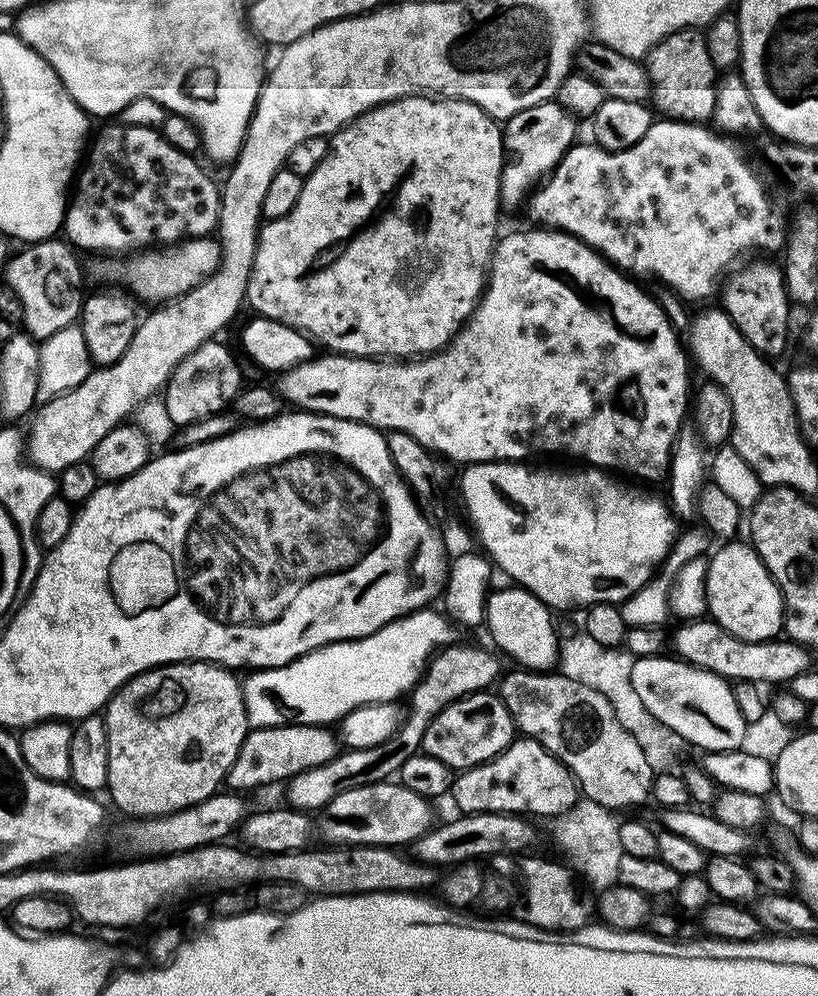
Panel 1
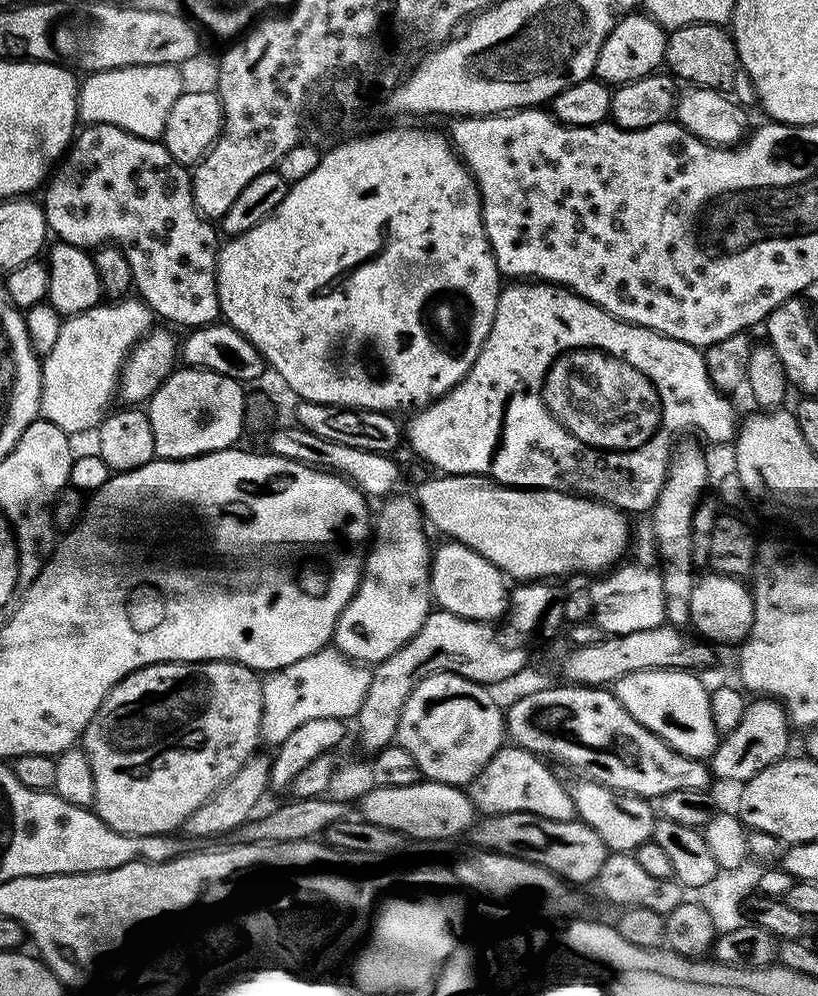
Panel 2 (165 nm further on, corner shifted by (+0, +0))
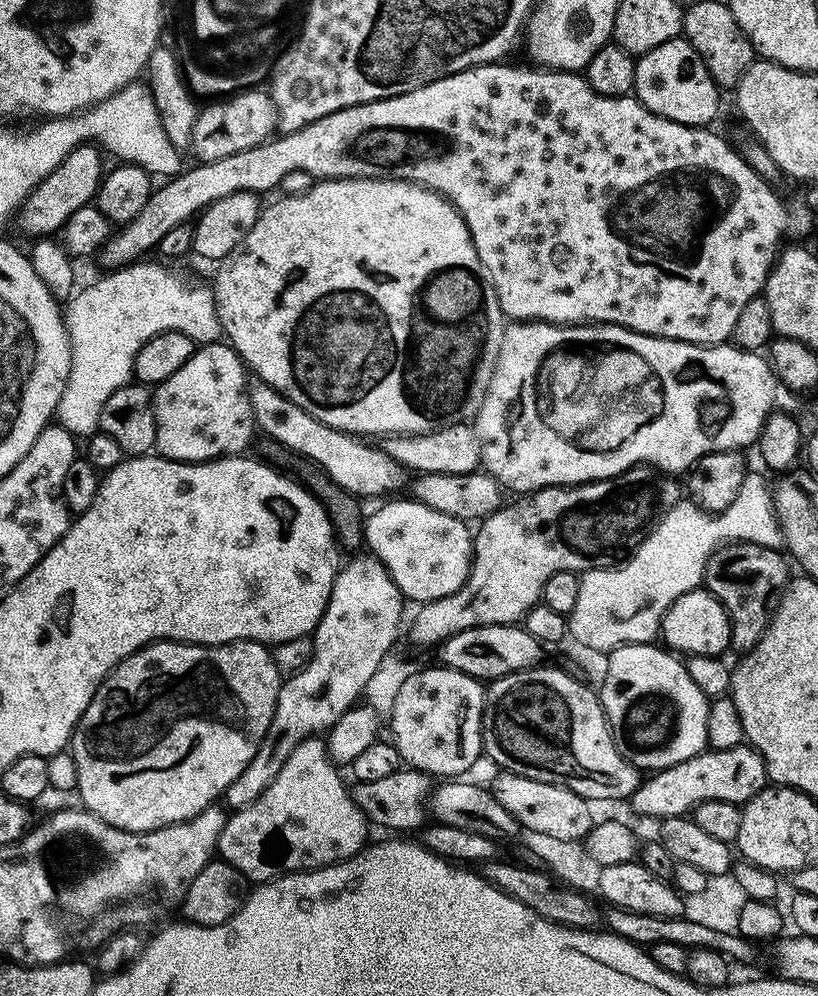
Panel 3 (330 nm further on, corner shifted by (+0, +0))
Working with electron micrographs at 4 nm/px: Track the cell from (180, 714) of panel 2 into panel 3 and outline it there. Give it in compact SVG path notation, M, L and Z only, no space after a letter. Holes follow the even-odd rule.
M158 640L154 644L147 644L145 648L138 649L133 656L126 657L117 668L108 673L108 677L98 686L90 706L86 706L82 718L76 724L76 729L72 731L70 751L74 758L74 766L78 766L76 792L78 797L80 796L79 803L87 811L102 818L102 822L110 822L110 826L127 832L153 832L159 828L194 818L211 804L217 803L225 795L231 783L242 774L242 770L246 770L250 762L248 756L254 758L252 744L257 744L256 736L260 736L260 732L266 734L264 724L270 726L270 718L274 718L274 706L278 702L278 690L281 683L282 673L280 667L274 662L269 645L259 644L256 640L235 640L232 644L210 645L182 644L179 640ZM196 668L216 668L216 672L220 672L220 676L224 676L224 680L232 684L228 692L236 692L236 680L240 680L240 692L244 692L244 684L248 684L248 724L244 724L244 736L240 736L236 728L220 728L220 724L204 724L204 720L196 720L196 712L208 712L204 704L196 704L196 700L208 700L208 696L200 696L200 692L196 692L196 680L200 680L200 676L196 676ZM188 700L192 700L192 708L188 708L192 716L184 716L184 712L176 712L176 704L188 704Z

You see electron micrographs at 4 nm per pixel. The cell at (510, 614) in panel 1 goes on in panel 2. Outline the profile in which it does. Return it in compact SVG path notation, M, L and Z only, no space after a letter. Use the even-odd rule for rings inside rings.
M444 543L448 544L437 547L432 554L432 599L435 607L471 620L499 621L510 607L510 584L507 584L505 573L465 544Z

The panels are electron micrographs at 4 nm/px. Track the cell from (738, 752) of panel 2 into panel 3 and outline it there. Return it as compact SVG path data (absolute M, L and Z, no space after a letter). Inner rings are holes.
M749 743L734 746L730 750L713 752L705 750L686 762L678 762L669 768L661 768L645 779L630 798L630 805L640 816L688 816L702 802L734 802L744 805L754 794L769 783L764 759Z

